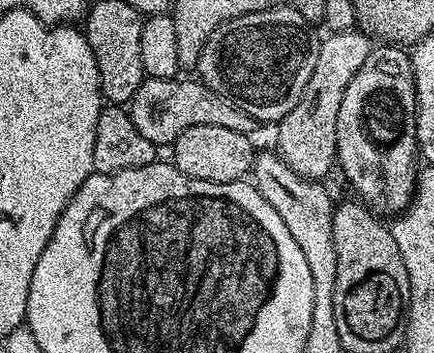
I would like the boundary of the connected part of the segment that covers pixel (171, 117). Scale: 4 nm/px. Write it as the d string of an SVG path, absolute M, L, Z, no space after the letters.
M150 78L135 92L133 101L128 103L129 119L139 128L139 133L147 136L151 144L158 148L168 147L187 128L195 128L203 124L212 124L215 128L231 128L231 132L252 135L255 127L254 118L243 108L239 108L231 100L219 96L210 86L200 80L181 82L176 78Z

